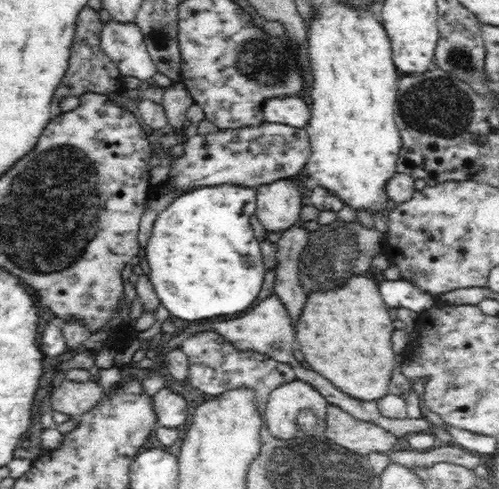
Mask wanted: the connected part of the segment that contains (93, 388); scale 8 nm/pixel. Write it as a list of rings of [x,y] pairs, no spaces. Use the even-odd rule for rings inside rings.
[[[91,378],[86,383],[64,380],[54,390],[50,398],[51,410],[78,418],[89,412],[101,400],[101,387],[97,379]]]

